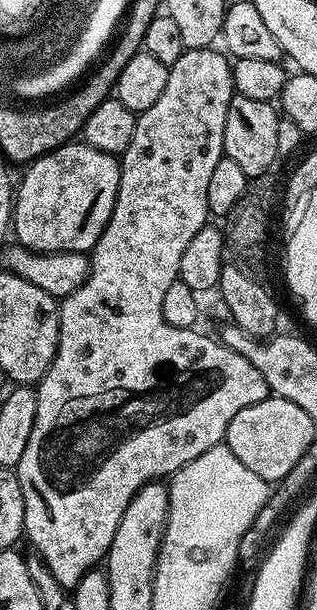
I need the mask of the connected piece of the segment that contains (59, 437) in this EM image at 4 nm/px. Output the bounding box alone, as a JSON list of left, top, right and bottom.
[17,48,269,588]

